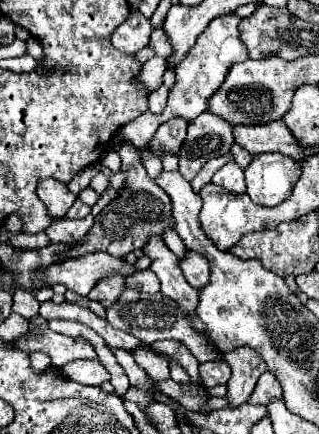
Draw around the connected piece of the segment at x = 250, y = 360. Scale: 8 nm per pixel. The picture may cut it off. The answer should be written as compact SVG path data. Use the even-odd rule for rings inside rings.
M242 346L224 354L224 360L232 368L232 378L228 382L228 402L232 406L242 406L248 402L258 378L266 372L266 362L250 346Z

